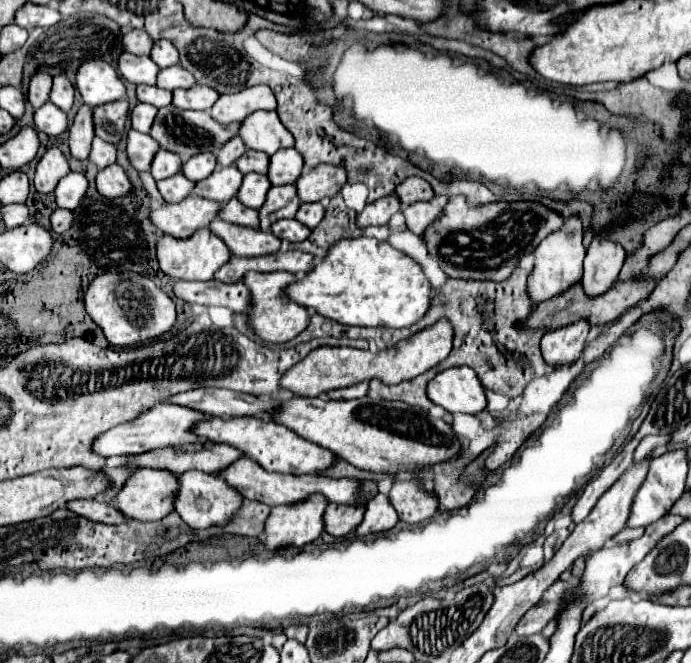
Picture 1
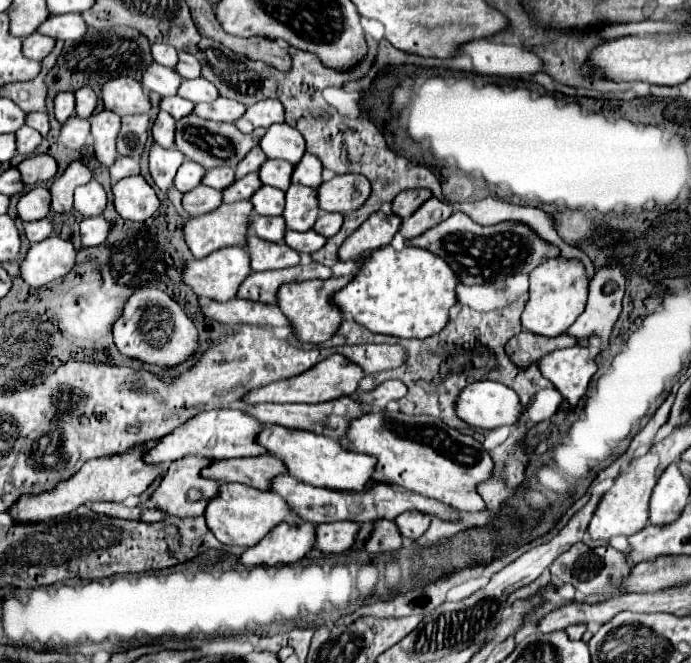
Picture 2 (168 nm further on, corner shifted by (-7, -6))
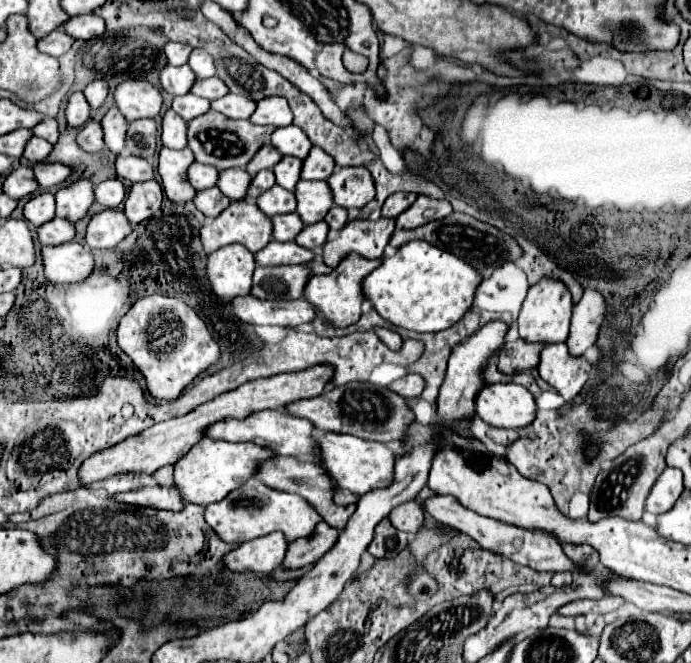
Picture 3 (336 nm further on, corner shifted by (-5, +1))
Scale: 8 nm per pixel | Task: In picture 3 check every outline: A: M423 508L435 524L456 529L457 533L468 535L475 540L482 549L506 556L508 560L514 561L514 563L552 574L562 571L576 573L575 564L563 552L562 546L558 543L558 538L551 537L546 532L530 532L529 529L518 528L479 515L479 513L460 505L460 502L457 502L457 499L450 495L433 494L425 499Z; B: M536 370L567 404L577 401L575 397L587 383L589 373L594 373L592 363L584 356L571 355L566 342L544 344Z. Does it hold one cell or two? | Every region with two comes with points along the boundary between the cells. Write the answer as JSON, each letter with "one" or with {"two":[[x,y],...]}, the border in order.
{"A":"one","B":"one"}

